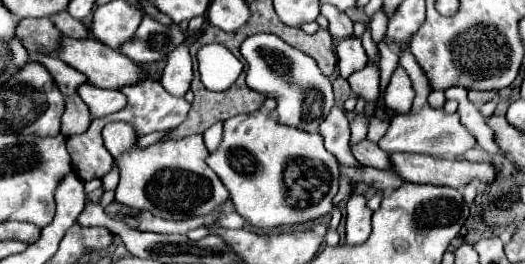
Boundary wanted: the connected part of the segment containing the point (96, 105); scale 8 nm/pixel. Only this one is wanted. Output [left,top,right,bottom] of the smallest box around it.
[77,82,127,118]

